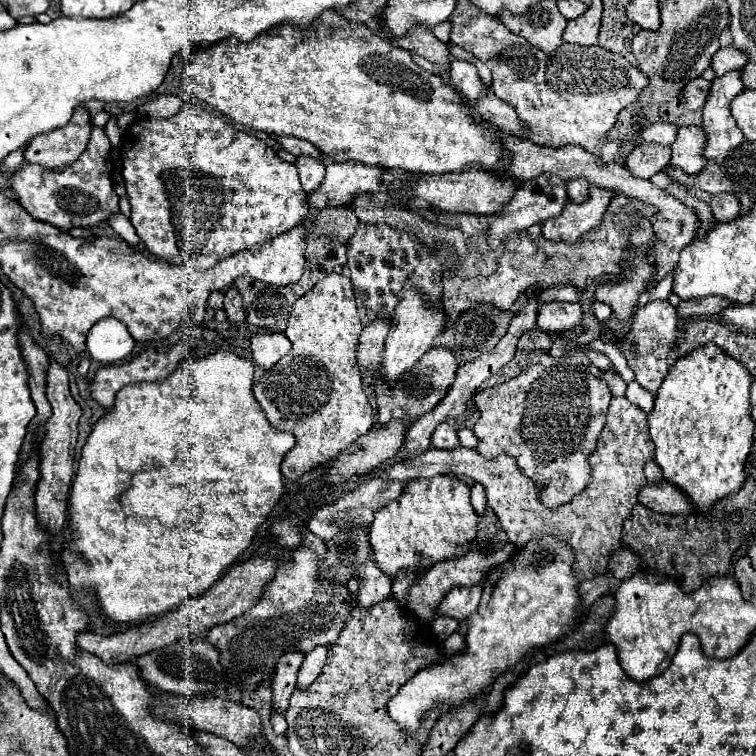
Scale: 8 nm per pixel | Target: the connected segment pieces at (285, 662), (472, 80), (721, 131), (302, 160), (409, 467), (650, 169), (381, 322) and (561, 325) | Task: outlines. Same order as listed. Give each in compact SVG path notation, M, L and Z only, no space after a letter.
M285 653L277 667L275 667L275 677L271 681L271 689L273 689L273 697L271 697L271 711L277 713L285 713L287 705L289 705L289 697L295 689L295 677L297 671L303 663L303 655L301 653Z
M455 59L451 63L451 81L459 91L465 91L469 101L479 99L487 91L487 87L479 79L477 67L465 59Z
M729 71L723 77L713 79L701 123L701 129L707 137L703 149L703 157L707 161L723 163L725 155L743 143L743 133L729 113L729 103L735 99L735 95L741 93L741 89L743 83L739 71Z
M299 157L295 165L299 169L303 191L307 195L311 195L325 179L325 163L319 159L313 159L313 157Z
M617 397L611 399L607 423L597 441L597 451L589 457L591 483L581 493L577 493L571 499L571 503L565 503L565 507L545 507L541 503L541 495L537 495L537 485L531 479L525 479L525 475L521 475L521 469L517 467L517 461L511 455L501 453L497 455L497 459L485 459L483 455L477 455L475 449L467 447L451 451L429 449L417 455L417 459L409 459L409 463L395 461L387 469L367 473L367 477L409 481L419 477L435 477L443 473L457 477L467 475L485 487L487 505L499 517L499 523L511 543L523 547L533 537L541 537L545 533L571 543L571 547L577 553L577 563L573 571L583 581L591 579L597 573L605 573L609 567L611 551L617 551L617 547L627 547L623 543L623 523L625 519L629 519L633 507L637 505L637 493L647 483L643 467L651 459L653 441L649 439L647 431L647 411L629 403L627 397Z
M639 143L625 159L625 167L631 175L651 179L657 171L665 169L671 159L671 147L663 147L657 143Z
M373 319L369 321L361 335L359 335L359 347L357 347L357 367L365 373L375 373L377 363L381 363L381 351L385 349L385 335L389 333L391 319Z
M543 303L539 307L537 327L545 333L565 333L573 331L577 325L581 325L583 309L581 303Z

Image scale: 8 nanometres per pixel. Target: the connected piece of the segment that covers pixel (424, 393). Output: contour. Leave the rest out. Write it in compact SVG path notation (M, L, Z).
M439 345L439 347L431 347L417 361L417 365L413 365L413 371L409 371L409 375L405 375L405 379L401 379L401 383L397 383L397 387L393 387L393 391L385 391L385 387L381 387L381 383L375 383L379 425L383 427L391 419L415 423L417 417L431 411L445 397L445 393L449 391L449 387L455 381L457 369L459 369L459 361L457 361L455 351L449 351L449 347Z

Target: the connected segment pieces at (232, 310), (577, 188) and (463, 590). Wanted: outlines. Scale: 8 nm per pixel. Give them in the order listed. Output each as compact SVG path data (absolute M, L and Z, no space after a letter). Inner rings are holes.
M229 287L225 291L225 305L223 305L225 313L227 313L227 319L233 321L233 323L239 323L239 321L245 321L245 311L243 311L243 305L241 305L241 295L235 287Z
M575 179L575 181L567 181L567 193L569 199L575 203L583 203L585 199L589 199L589 183L585 183L585 179Z
M473 585L473 587L453 587L443 601L437 607L439 615L447 615L453 617L457 621L467 619L469 615L473 615L473 611L477 611L479 601L481 601L481 585Z

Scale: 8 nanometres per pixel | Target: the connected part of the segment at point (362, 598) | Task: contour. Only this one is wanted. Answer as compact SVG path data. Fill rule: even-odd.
M369 561L359 571L359 593L357 603L361 607L371 607L373 603L385 601L391 593L391 579L377 567L377 563Z

